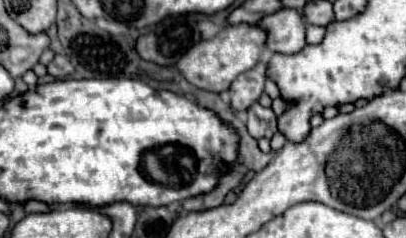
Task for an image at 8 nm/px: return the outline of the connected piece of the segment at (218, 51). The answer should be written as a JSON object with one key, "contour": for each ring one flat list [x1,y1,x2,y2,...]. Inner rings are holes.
{"contour":[[249,23,227,25,213,39,199,41,195,49,189,49,177,67,191,85,205,89,205,91,221,93,229,89,229,85,237,79,237,75,257,65,265,49,265,43,267,43,267,33,259,25,249,25]]}

